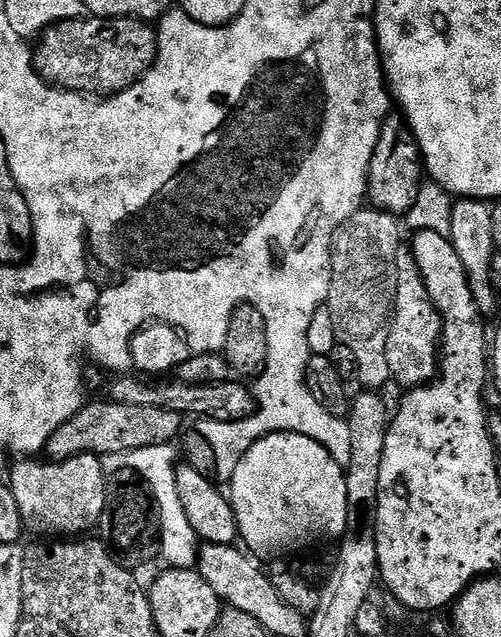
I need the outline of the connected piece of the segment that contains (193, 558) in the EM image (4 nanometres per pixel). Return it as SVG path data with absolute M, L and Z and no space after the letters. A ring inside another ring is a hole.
M173 444L161 445L160 447L142 448L140 451L121 453L120 455L106 456L102 458L102 469L107 478L114 477L120 470L134 470L143 477L157 503L158 513L161 515L162 540L160 542L160 553L166 556L166 565L176 569L189 569L197 562L200 540L186 515L179 498L176 477L177 466L180 459L179 452Z

